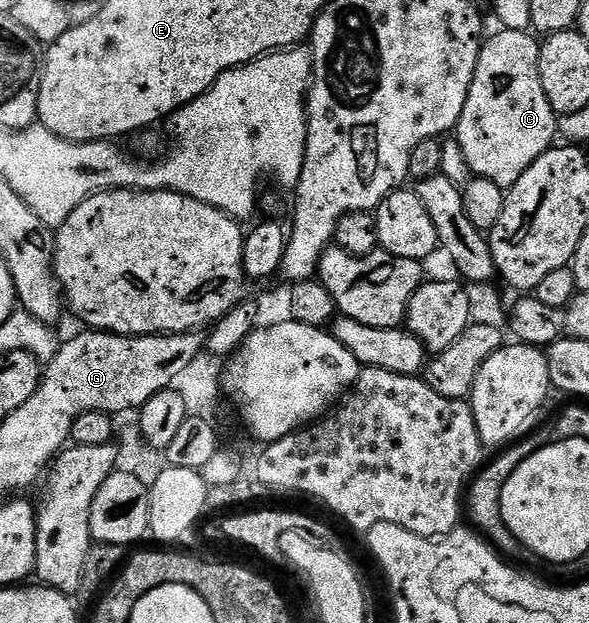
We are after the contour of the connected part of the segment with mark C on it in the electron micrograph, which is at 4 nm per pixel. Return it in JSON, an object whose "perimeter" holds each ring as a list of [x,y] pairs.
{"perimeter":[[[502,28],[498,32],[482,43],[472,88],[468,88],[468,100],[464,112],[460,112],[456,137],[471,175],[509,188],[528,172],[540,155],[555,145],[559,137],[559,115],[554,113],[552,104],[548,104],[544,84],[540,84],[542,47],[539,39],[525,30]]]}

